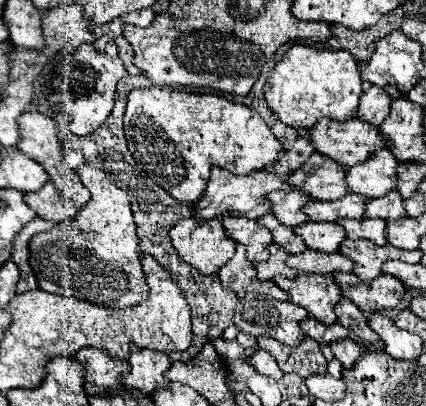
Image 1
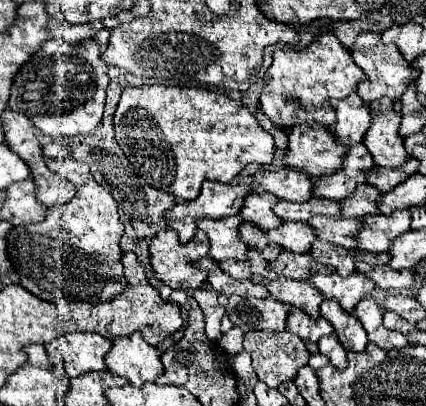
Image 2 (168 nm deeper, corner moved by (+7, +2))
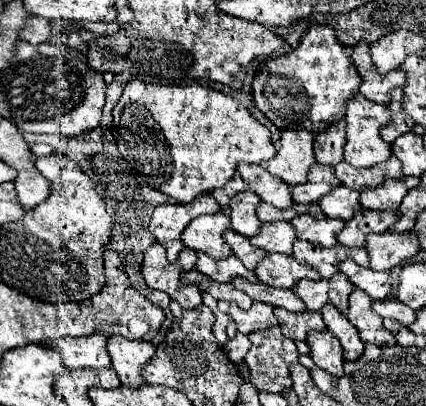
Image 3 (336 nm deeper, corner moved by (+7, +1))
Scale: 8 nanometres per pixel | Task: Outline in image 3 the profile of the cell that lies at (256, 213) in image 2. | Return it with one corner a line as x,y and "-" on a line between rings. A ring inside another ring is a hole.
233,197
231,203
229,203
229,209
231,209
231,227
233,227
233,231
237,231
245,237
253,237
257,233
257,229
261,229
263,223
257,219
253,201
241,203
237,197

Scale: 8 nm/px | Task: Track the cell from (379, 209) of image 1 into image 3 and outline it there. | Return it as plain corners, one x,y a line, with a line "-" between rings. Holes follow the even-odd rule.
339,185
337,189
333,189
325,197
321,197
319,207
327,217
337,217
337,219
349,221
359,207
359,193
349,187

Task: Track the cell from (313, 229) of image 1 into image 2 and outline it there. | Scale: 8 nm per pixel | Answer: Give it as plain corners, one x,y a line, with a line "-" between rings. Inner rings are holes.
283,222
279,228
267,232
269,240
275,244
281,244
285,250
291,250
295,254
309,254
315,236
315,230
305,222

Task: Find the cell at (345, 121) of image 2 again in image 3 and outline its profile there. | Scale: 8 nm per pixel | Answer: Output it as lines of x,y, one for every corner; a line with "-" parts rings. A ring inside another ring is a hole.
337,123
313,137
313,147
321,149
313,151
313,155
321,165
337,165
339,161
343,161
343,145
345,145
345,125
341,127

